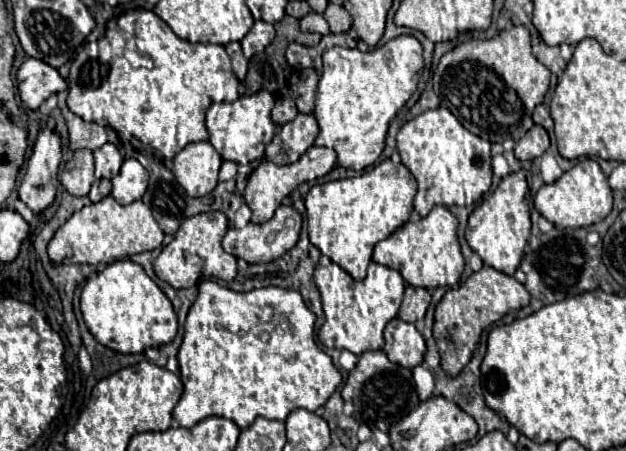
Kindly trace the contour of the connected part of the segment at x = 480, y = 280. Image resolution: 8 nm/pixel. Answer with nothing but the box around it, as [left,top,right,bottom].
[433,265,531,377]

